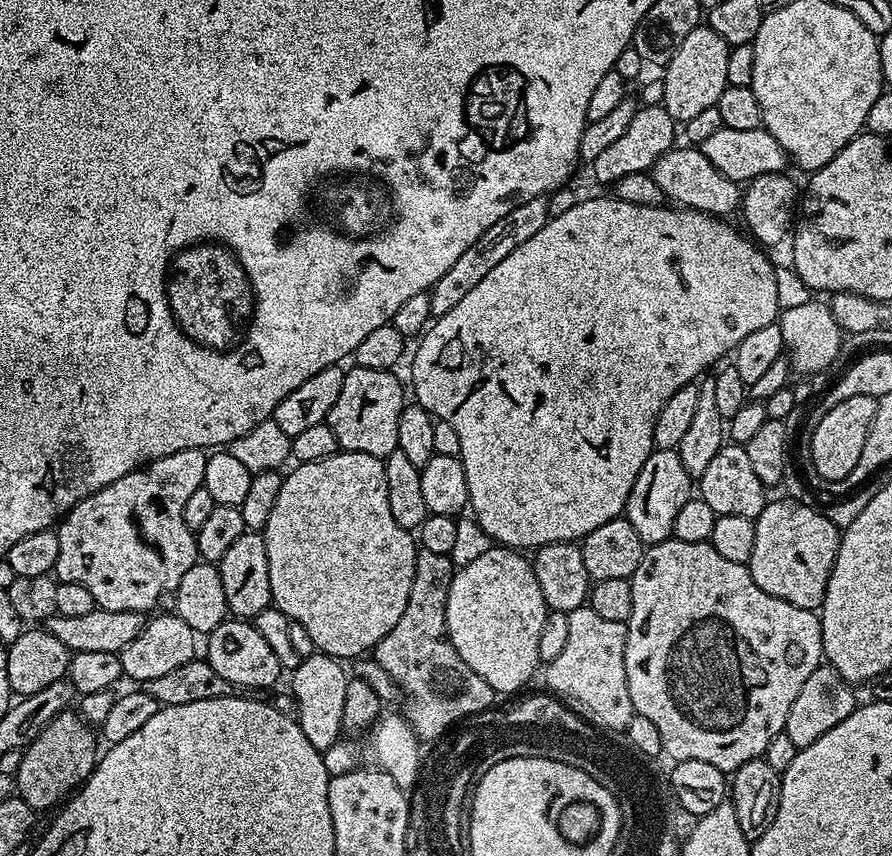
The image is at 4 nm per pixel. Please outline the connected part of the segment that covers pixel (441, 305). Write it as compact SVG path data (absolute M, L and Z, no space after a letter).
M544 196L530 198L514 206L506 218L498 218L498 222L494 222L494 226L490 226L490 230L486 230L486 234L482 234L482 238L478 238L478 242L474 242L474 246L470 246L470 250L466 250L466 254L462 254L462 258L458 258L458 262L454 262L454 266L450 266L450 270L446 270L446 274L442 274L442 278L438 278L438 282L430 289L433 317L450 314L450 310L454 310L454 306L458 306L458 302L462 302L462 298L466 298L466 294L470 294L470 290L474 290L474 286L478 286L478 282L482 282L482 278L486 278L486 274L490 274L490 270L502 262L502 258L518 250L522 242L534 238L534 234L538 234L538 230L542 230L549 219L548 201Z

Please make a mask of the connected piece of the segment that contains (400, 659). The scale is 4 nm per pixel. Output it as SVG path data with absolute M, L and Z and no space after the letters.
M420 548L416 554L414 582L410 586L410 598L402 618L394 625L394 630L382 638L374 649L374 659L400 688L403 699L408 699L402 715L417 736L435 736L449 720L476 717L489 711L498 700L498 694L454 650L448 640L446 626L446 602L450 594L450 582L454 575L452 556L434 554L434 550Z

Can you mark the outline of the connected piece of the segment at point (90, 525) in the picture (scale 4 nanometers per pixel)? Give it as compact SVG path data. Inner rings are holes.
M202 448L178 450L166 458L151 460L142 468L110 482L93 496L78 502L59 521L55 529L58 538L58 562L54 576L61 584L78 582L90 590L98 608L106 610L130 610L141 614L156 604L159 596L175 593L182 574L198 563L196 537L186 526L182 510L190 494L202 487L209 453Z

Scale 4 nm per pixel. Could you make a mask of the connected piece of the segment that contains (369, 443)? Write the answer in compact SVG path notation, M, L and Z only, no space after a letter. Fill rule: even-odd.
M349 367L342 382L342 394L330 410L327 424L334 430L337 445L343 451L385 458L397 449L398 418L406 403L406 388L400 385L395 371L366 370Z

